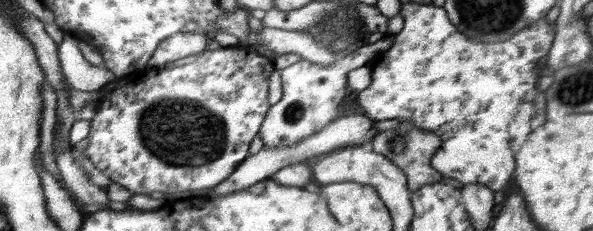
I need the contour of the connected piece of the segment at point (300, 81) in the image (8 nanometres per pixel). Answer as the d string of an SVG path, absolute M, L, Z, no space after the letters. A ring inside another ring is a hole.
M386 35L375 43L368 43L347 55L342 55L336 62L322 66L300 58L292 65L280 70L282 79L282 98L271 105L259 129L262 143L266 148L292 146L300 140L319 132L322 127L339 117L342 99L346 97L348 73L352 69L366 66L376 54L390 48L393 35Z

